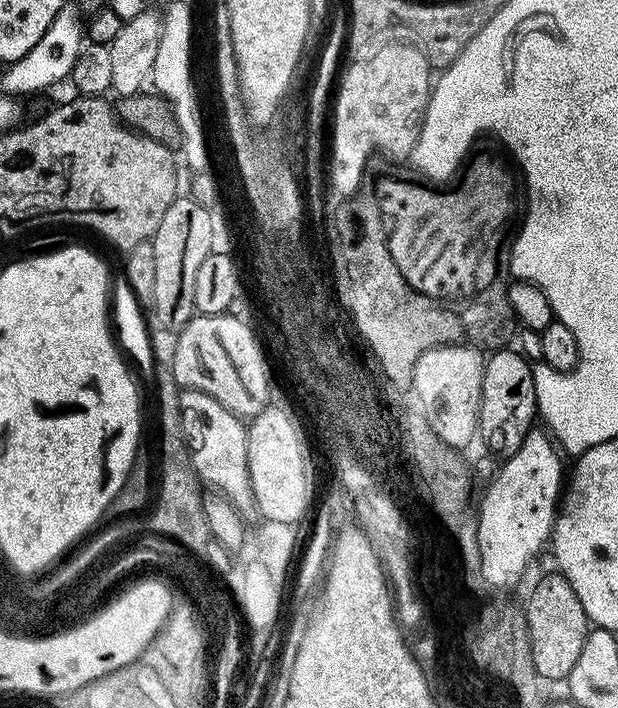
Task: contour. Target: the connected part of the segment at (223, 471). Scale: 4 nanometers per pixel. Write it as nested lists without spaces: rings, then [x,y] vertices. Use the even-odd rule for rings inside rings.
[[[185,388],[179,393],[180,430],[192,455],[192,465],[201,485],[210,487],[233,504],[252,500],[252,483],[248,469],[248,429],[245,421],[216,401],[208,393]]]

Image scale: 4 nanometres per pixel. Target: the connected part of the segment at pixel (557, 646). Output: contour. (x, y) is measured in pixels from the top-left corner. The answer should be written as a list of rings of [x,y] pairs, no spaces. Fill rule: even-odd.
[[[552,570],[533,586],[526,599],[525,612],[536,672],[544,682],[567,680],[570,670],[574,670],[574,662],[578,662],[578,654],[582,654],[582,646],[586,646],[590,631],[588,615],[582,610],[582,602],[578,602],[574,586],[570,586],[559,571]]]

